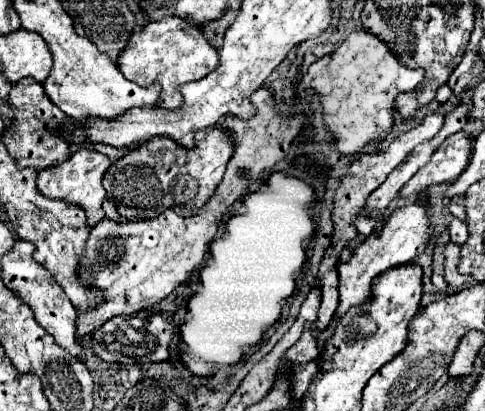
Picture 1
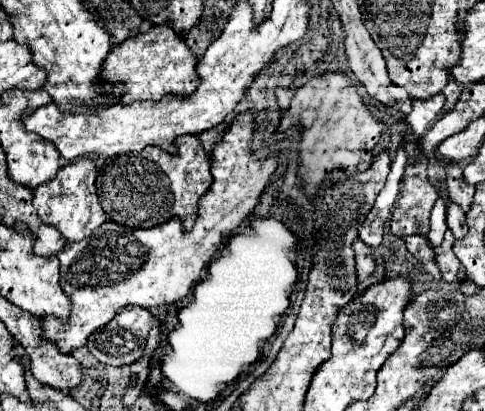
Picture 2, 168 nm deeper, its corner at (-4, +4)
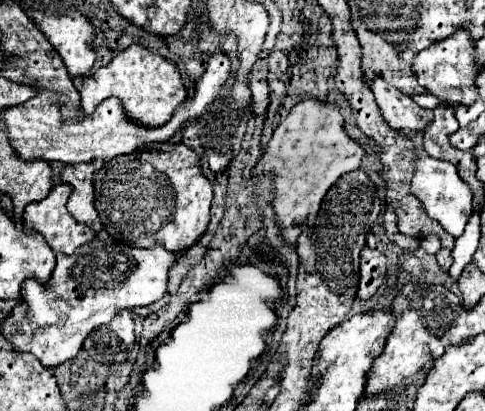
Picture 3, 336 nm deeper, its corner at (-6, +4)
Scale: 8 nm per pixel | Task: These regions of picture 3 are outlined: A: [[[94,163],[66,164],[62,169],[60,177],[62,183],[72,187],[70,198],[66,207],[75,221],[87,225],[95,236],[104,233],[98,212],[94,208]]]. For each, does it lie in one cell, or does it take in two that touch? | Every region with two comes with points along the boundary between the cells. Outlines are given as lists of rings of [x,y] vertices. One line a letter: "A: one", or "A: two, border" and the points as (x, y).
A: one

